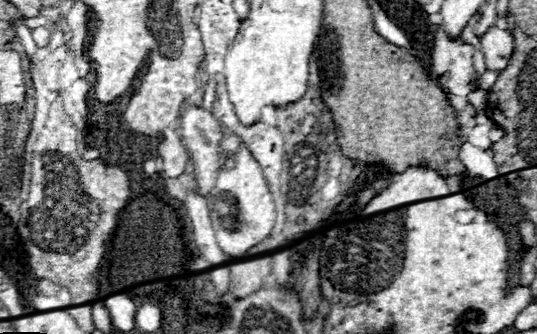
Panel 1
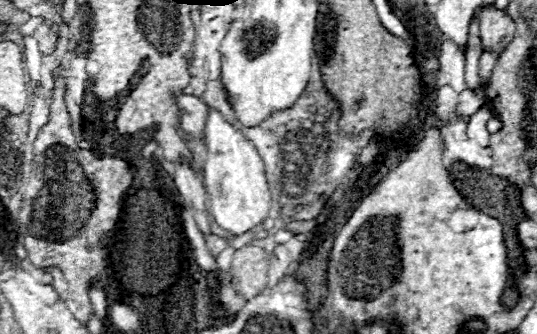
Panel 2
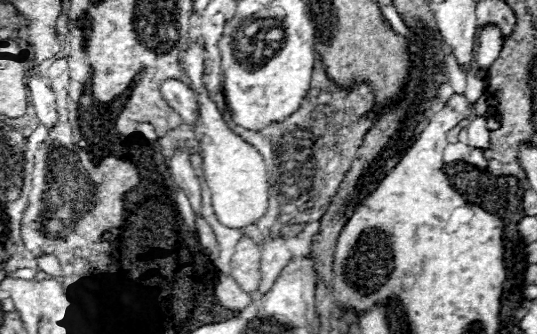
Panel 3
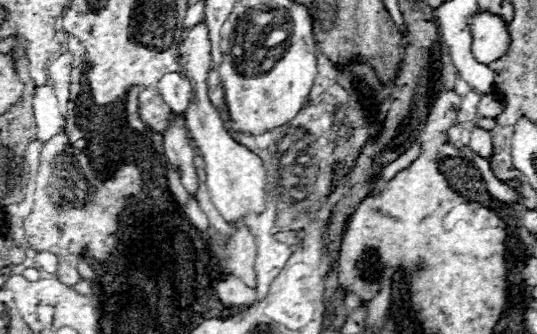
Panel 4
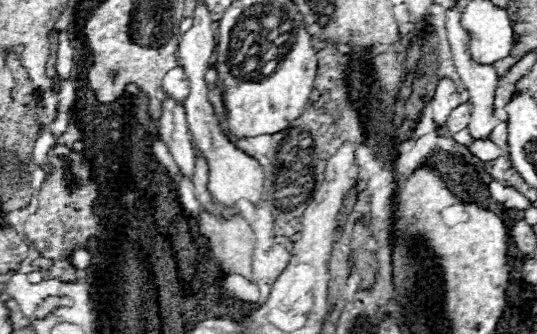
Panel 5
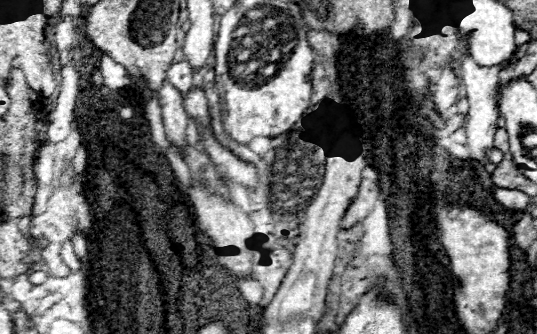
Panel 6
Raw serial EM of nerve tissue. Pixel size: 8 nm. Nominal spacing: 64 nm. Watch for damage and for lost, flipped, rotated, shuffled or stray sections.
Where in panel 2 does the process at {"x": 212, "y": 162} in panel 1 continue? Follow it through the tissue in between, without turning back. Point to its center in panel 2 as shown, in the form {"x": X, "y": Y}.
{"x": 193, "y": 112}

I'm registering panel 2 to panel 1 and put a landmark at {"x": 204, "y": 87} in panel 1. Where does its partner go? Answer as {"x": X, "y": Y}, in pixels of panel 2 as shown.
{"x": 203, "y": 83}

